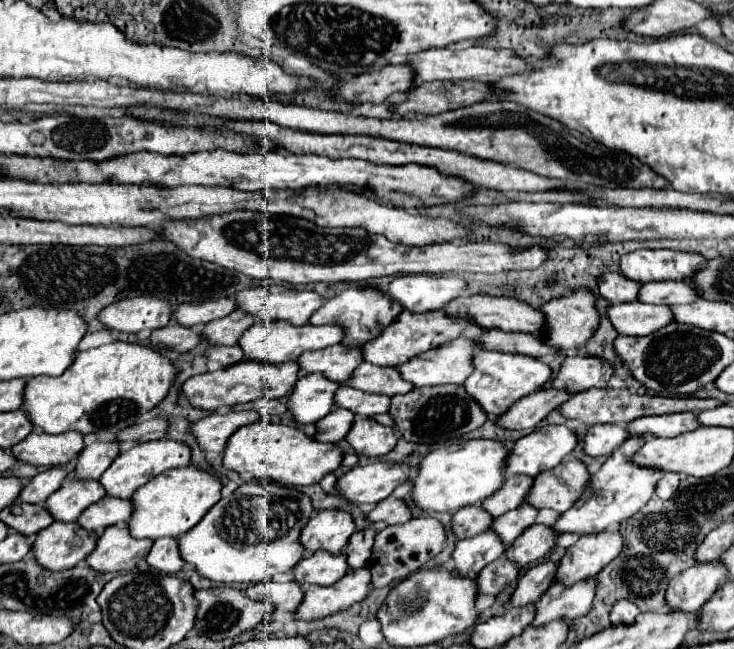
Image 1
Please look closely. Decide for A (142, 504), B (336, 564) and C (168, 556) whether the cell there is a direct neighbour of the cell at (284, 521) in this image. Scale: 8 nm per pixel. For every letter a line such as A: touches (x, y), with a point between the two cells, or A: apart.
A: touches (202, 518)
B: touches (295, 564)
C: touches (180, 553)

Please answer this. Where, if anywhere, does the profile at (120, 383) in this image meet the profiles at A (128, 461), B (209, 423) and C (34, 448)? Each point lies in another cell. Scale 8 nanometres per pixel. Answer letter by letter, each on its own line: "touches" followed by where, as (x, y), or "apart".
A: apart
B: apart
C: touches (59, 433)

